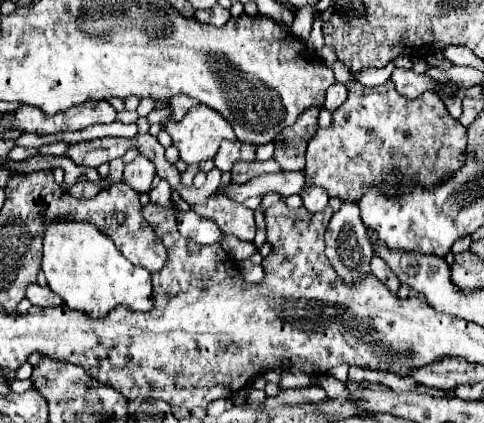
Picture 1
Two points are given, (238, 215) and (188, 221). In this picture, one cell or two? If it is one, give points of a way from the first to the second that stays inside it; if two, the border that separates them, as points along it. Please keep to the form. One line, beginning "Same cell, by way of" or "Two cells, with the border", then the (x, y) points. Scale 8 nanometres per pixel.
Two cells, with the border (195, 212), (208, 219), (213, 219), (213, 222), (217, 224), (224, 235)

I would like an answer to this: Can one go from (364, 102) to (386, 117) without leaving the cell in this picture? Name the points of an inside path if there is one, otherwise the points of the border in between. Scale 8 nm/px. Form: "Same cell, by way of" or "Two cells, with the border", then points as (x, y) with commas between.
Same cell, by way of (379, 101)

